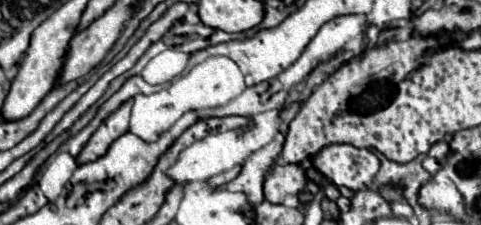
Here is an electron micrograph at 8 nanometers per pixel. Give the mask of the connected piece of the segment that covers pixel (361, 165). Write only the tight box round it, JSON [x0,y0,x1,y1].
[314,145,380,191]

